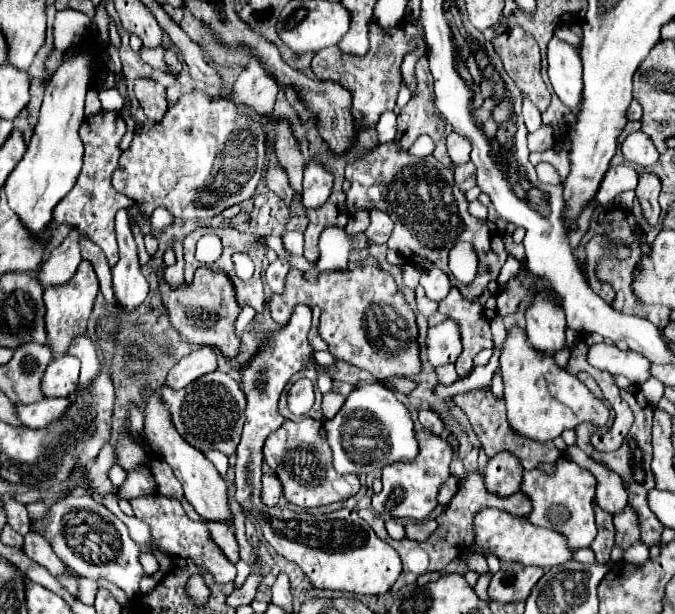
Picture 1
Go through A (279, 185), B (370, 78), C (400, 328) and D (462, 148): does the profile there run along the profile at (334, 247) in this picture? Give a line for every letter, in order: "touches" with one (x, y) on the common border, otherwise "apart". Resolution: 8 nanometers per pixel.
A: apart
B: apart
C: touches (321, 273)
D: apart

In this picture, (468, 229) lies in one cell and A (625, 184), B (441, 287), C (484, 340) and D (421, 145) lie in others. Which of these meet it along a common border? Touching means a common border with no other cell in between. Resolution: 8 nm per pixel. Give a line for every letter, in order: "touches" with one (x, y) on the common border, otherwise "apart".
A: apart
B: touches (442, 270)
C: touches (463, 295)
D: touches (414, 155)

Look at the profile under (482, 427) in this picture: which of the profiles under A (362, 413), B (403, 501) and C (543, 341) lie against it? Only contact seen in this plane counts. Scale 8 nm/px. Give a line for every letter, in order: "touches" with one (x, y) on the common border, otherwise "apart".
A: apart
B: apart
C: apart

